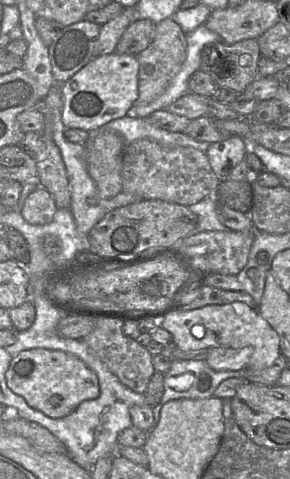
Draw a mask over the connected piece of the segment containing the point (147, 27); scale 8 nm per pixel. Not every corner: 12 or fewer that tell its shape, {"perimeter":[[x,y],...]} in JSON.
{"perimeter":[[131,23],[115,52],[138,55],[153,41],[157,24]]}

